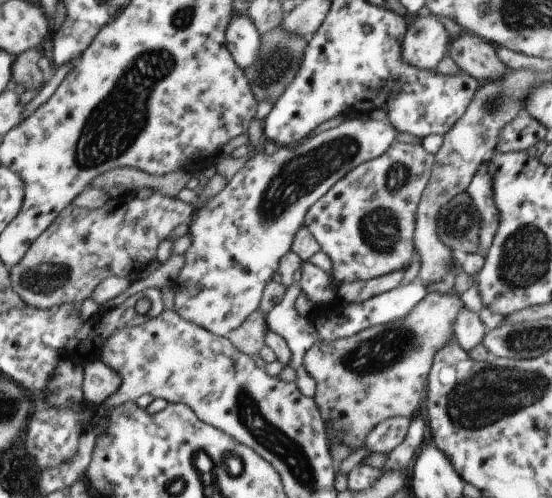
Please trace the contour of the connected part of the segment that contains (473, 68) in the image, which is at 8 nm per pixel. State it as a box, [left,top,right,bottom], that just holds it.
[448,31,509,83]

